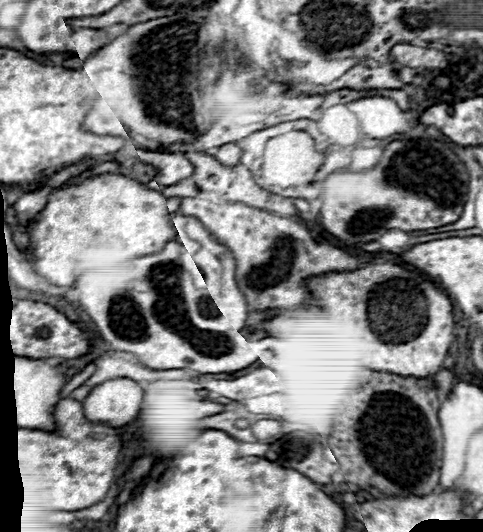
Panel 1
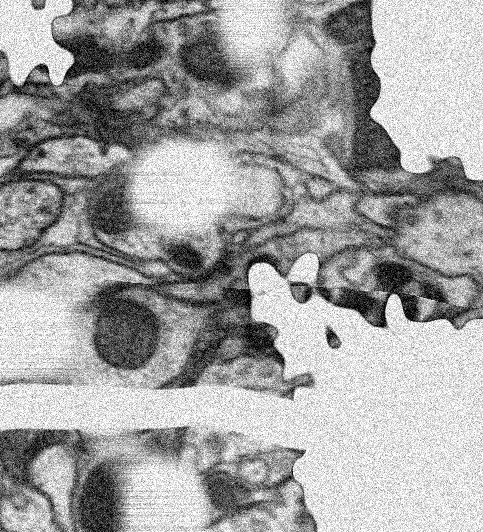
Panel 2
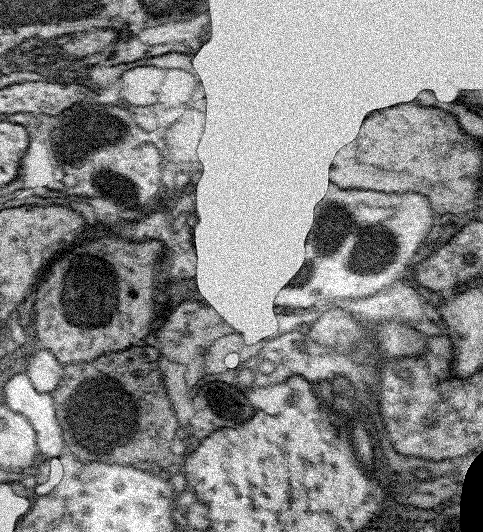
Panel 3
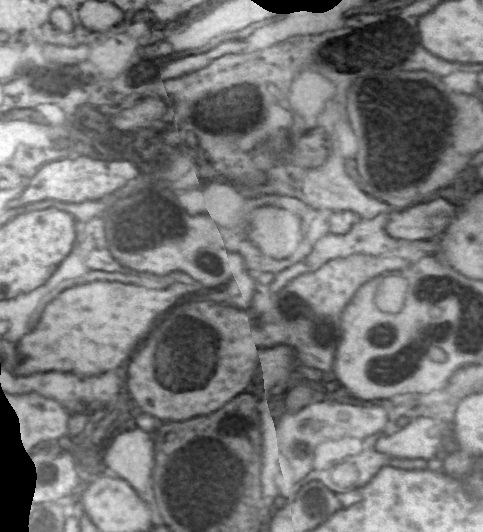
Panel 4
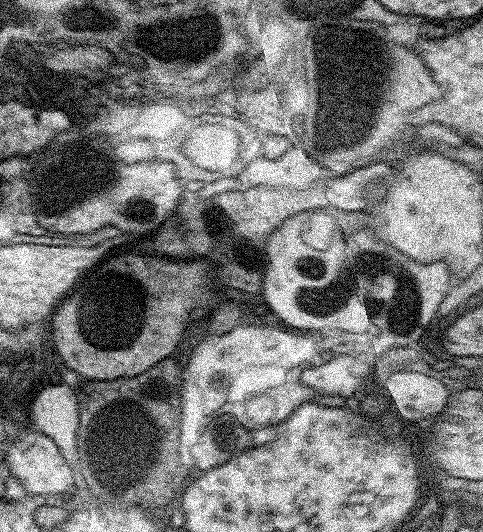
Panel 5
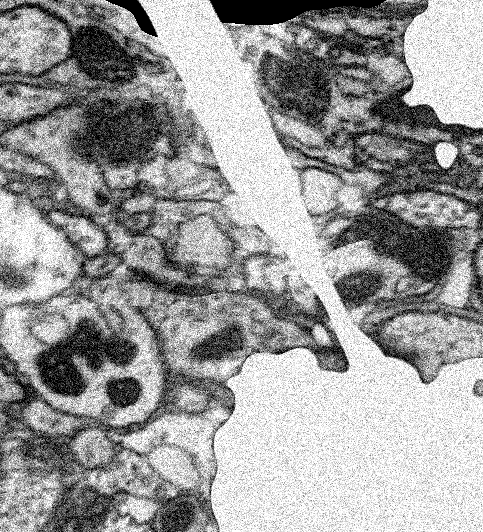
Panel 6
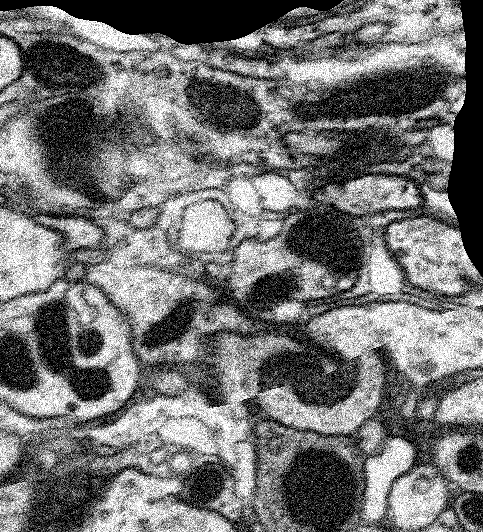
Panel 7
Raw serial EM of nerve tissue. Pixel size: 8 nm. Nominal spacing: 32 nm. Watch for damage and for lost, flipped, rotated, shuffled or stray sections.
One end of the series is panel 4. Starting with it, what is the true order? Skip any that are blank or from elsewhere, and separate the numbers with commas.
4, 5, 2, 1, 7, 3, 6

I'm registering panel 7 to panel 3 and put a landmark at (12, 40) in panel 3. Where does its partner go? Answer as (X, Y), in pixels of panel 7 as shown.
(398, 127)

